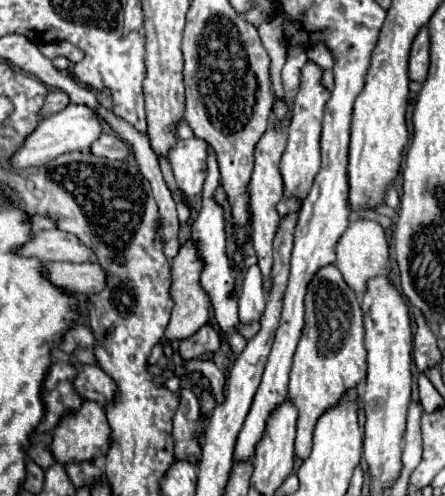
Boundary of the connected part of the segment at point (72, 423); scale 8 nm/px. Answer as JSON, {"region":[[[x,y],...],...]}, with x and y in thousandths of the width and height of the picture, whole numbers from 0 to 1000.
{"region":[[[184,806],[180,827],[144,835],[139,847],[126,855],[112,907],[135,935],[148,935],[148,931],[189,931],[234,919],[243,899],[247,899],[247,867],[243,867],[234,823],[220,810]]]}

